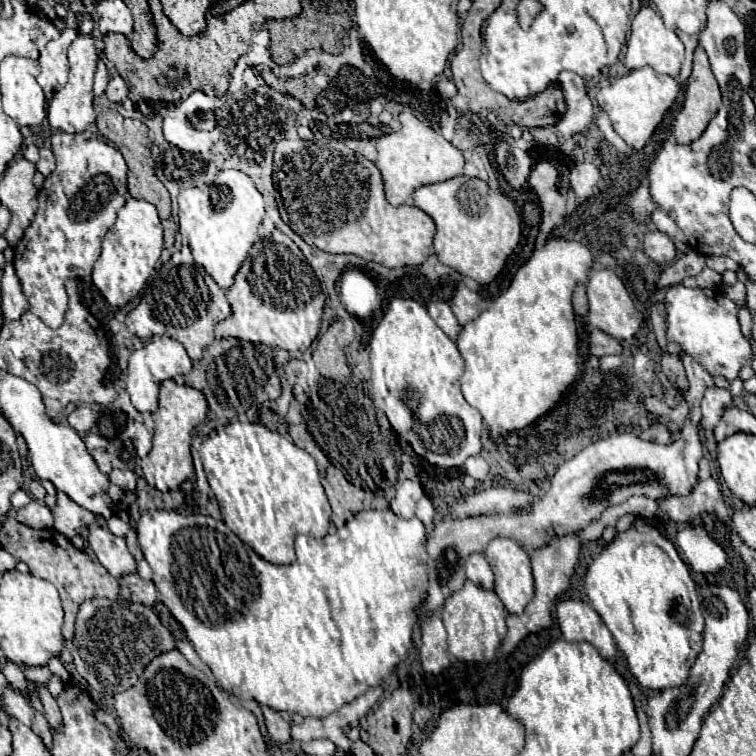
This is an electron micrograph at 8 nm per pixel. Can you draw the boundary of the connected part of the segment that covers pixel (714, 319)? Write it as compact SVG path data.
M676 284L666 290L666 312L668 312L668 350L684 350L686 354L698 358L710 374L720 374L728 380L734 380L742 366L750 364L752 348L750 342L742 336L738 324L736 304L726 298L720 290L702 290L686 288Z

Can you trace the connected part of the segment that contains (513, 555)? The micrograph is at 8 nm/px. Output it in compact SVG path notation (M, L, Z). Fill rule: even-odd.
M494 538L484 550L495 576L494 591L510 612L520 614L534 596L530 556L512 538Z

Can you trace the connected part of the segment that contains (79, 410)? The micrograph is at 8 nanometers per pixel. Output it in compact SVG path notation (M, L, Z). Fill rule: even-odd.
M76 406L70 414L68 414L68 424L78 432L78 434L84 434L88 432L92 426L94 426L96 418L92 414L92 410L88 406Z

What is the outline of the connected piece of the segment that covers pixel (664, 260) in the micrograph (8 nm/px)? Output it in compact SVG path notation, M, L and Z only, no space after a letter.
M648 232L644 238L644 252L656 262L656 264L672 264L676 260L676 246L664 232Z

